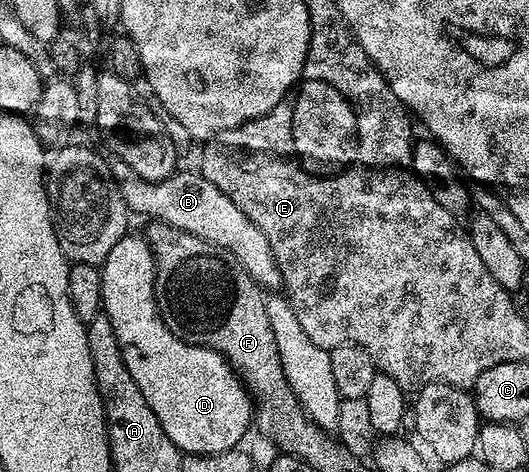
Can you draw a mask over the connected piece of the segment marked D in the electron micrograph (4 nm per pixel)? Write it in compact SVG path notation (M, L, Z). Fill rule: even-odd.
M128 235L122 237L109 251L101 266L102 313L113 323L117 343L121 347L121 359L133 375L133 383L141 387L145 403L153 407L153 415L165 427L165 435L179 448L183 455L217 455L229 451L240 444L239 441L253 425L253 402L247 388L243 386L235 370L227 364L221 354L212 349L187 345L165 323L155 302L155 256L151 254L151 244L146 236Z

